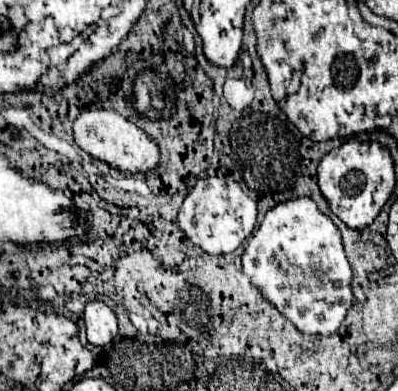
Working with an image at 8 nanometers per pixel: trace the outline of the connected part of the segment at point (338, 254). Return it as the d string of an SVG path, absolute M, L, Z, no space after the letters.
M311 197L289 199L287 203L277 203L271 211L265 213L261 227L249 239L243 253L243 271L249 275L251 283L269 299L293 325L309 335L333 335L337 333L341 321L345 319L347 309L353 302L351 290L352 270L345 257L341 243L341 233L337 225L319 211L317 203Z

